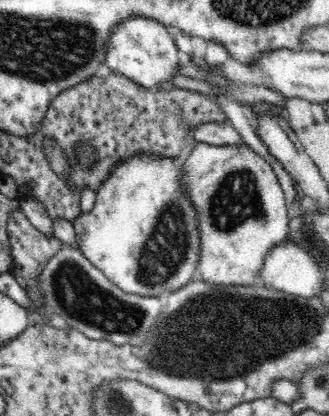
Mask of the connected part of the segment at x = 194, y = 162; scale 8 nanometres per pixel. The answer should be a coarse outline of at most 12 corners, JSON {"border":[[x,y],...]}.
{"border":[[198,142],[182,167],[199,213],[197,276],[258,284],[290,237],[271,164]]}

